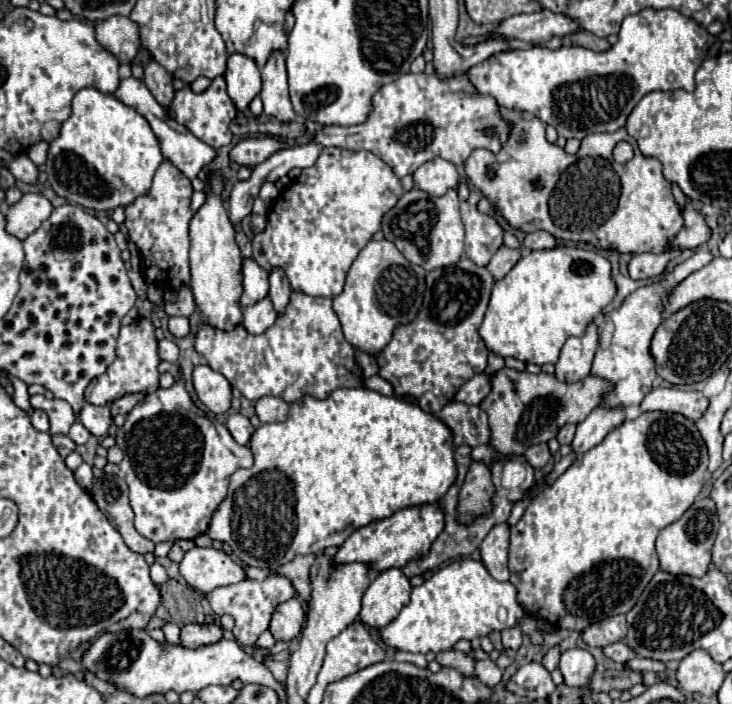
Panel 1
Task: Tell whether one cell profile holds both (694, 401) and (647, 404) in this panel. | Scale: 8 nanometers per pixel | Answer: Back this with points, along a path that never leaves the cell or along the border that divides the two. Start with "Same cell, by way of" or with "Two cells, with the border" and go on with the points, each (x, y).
Same cell, by way of (671, 398)

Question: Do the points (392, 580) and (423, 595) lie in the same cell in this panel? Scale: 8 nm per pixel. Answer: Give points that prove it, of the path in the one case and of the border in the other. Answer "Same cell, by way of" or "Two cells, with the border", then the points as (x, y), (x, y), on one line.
Two cells, with the border (380, 630), (391, 623), (393, 619), (396, 619), (403, 610), (403, 607), (409, 604), (412, 587)

